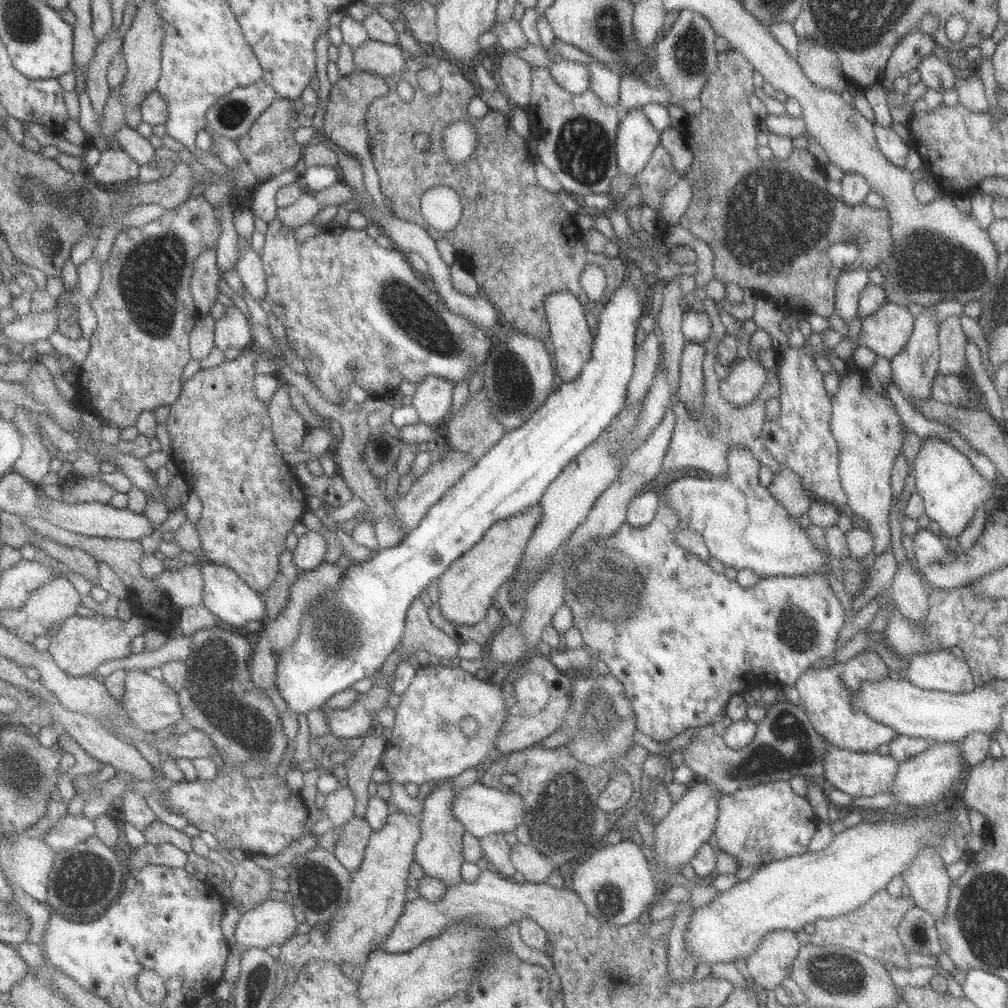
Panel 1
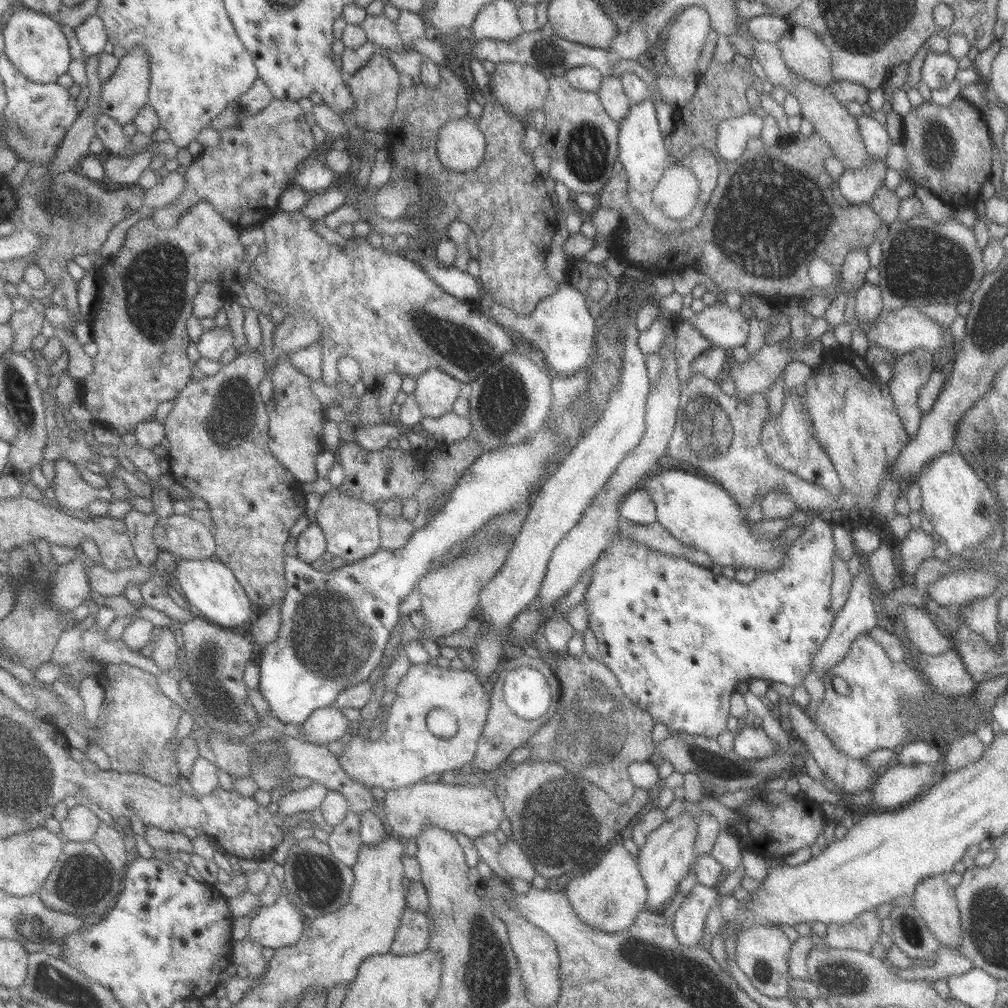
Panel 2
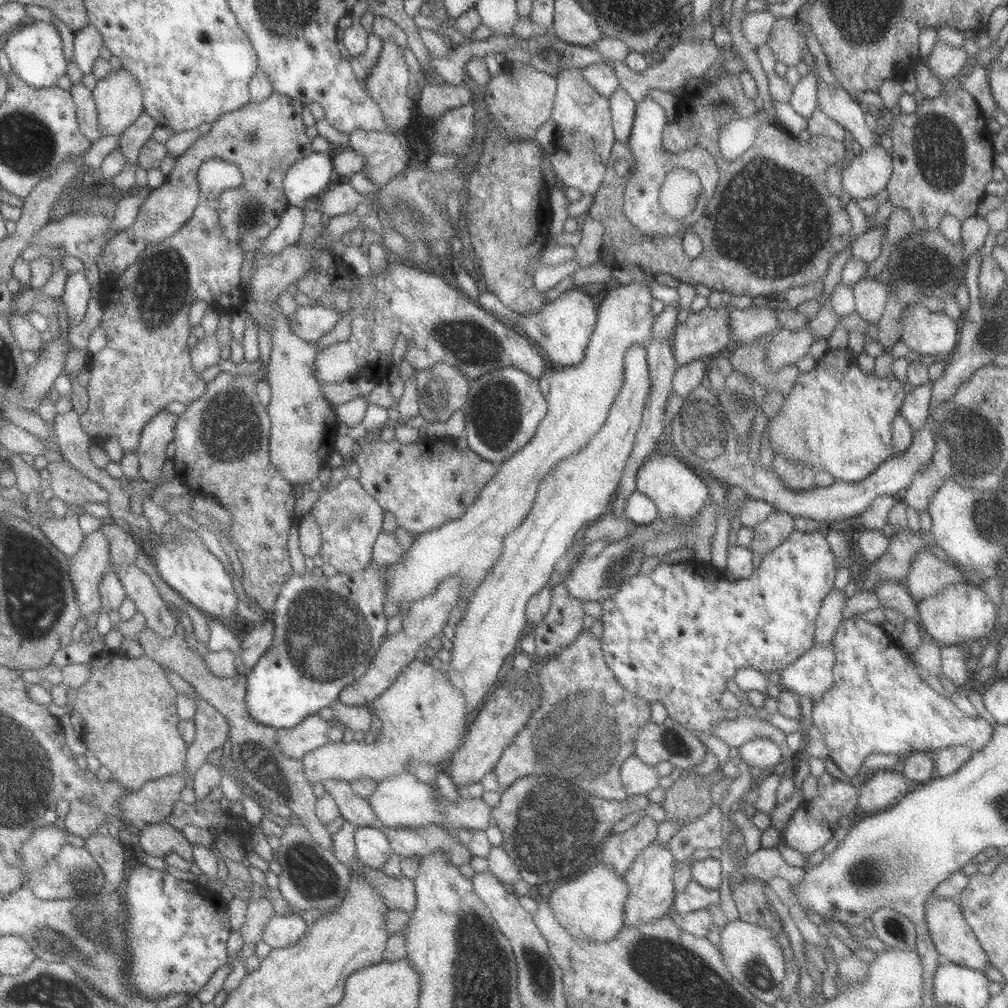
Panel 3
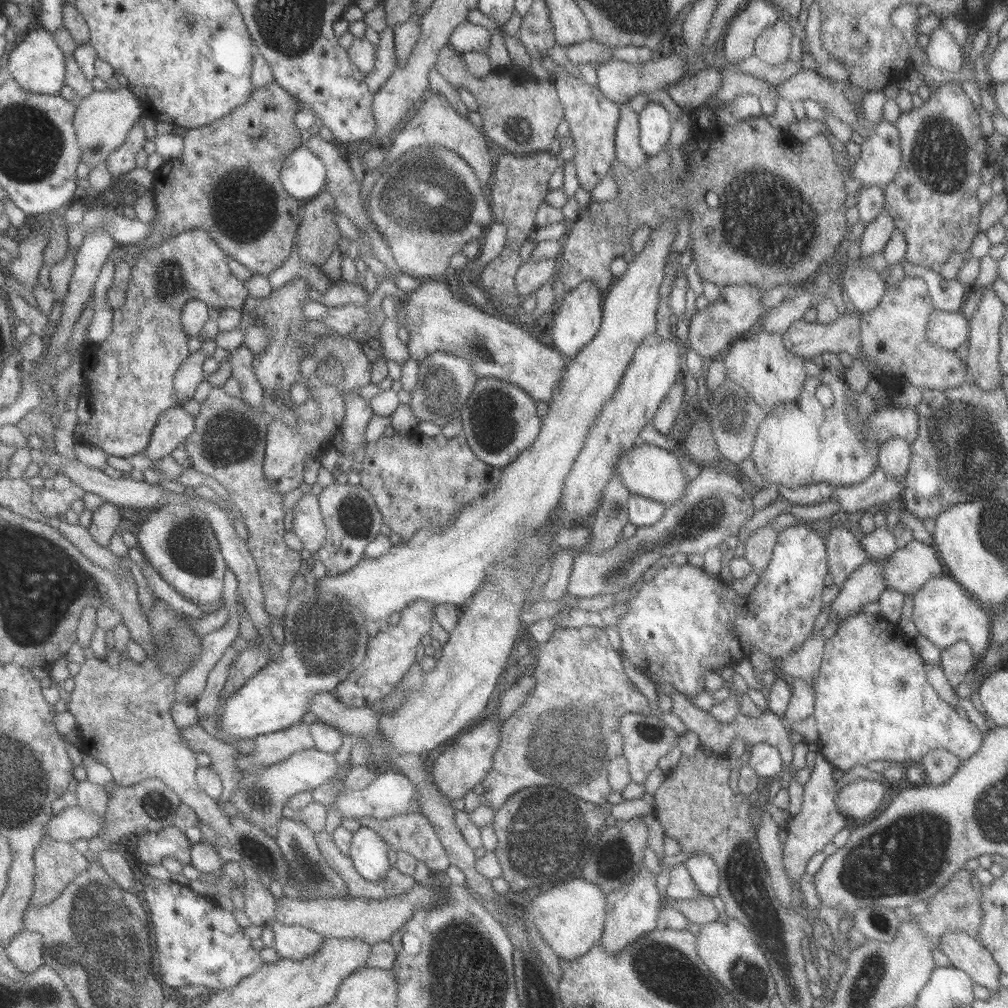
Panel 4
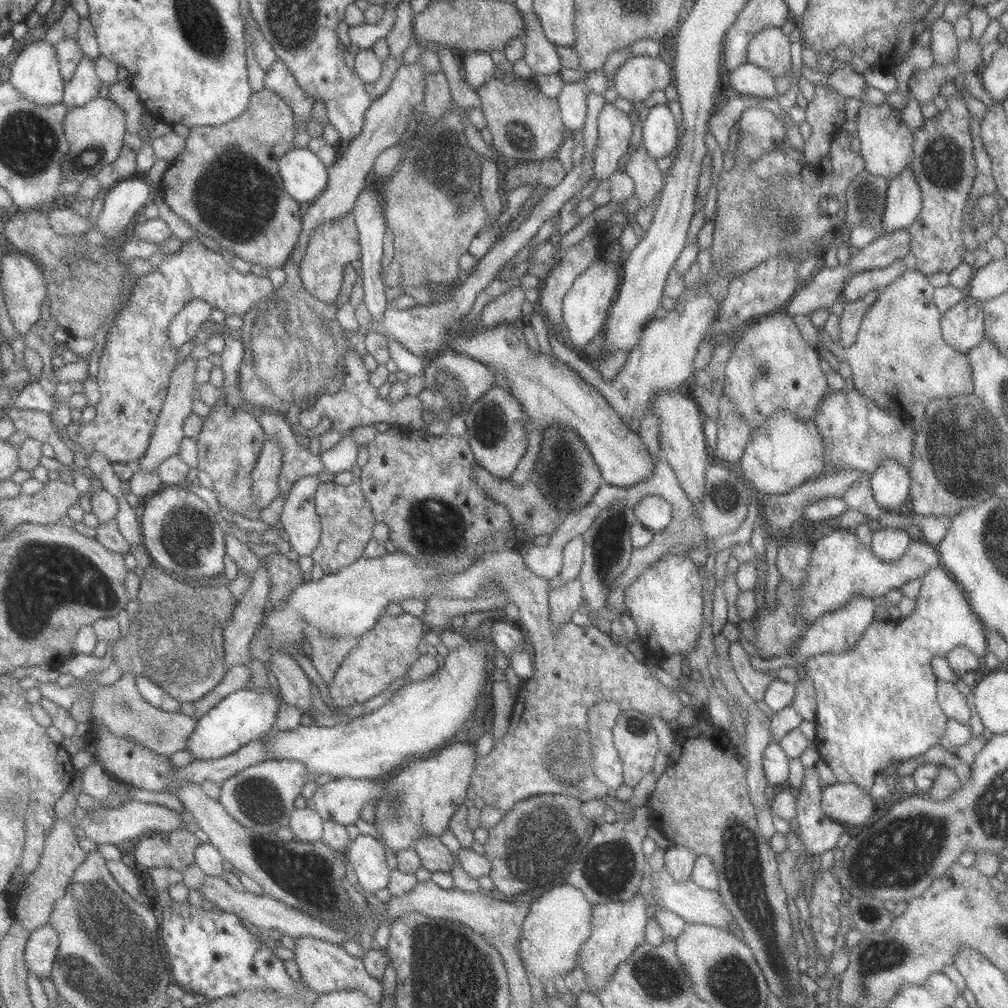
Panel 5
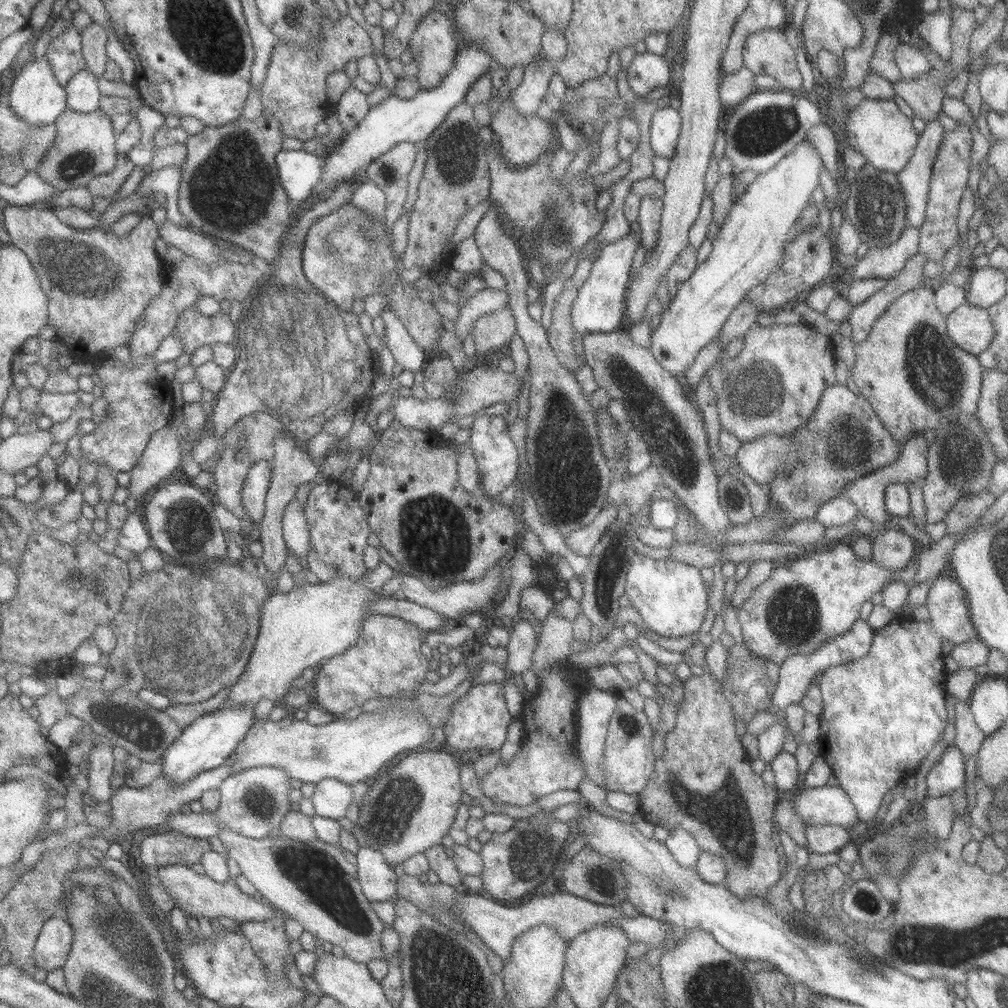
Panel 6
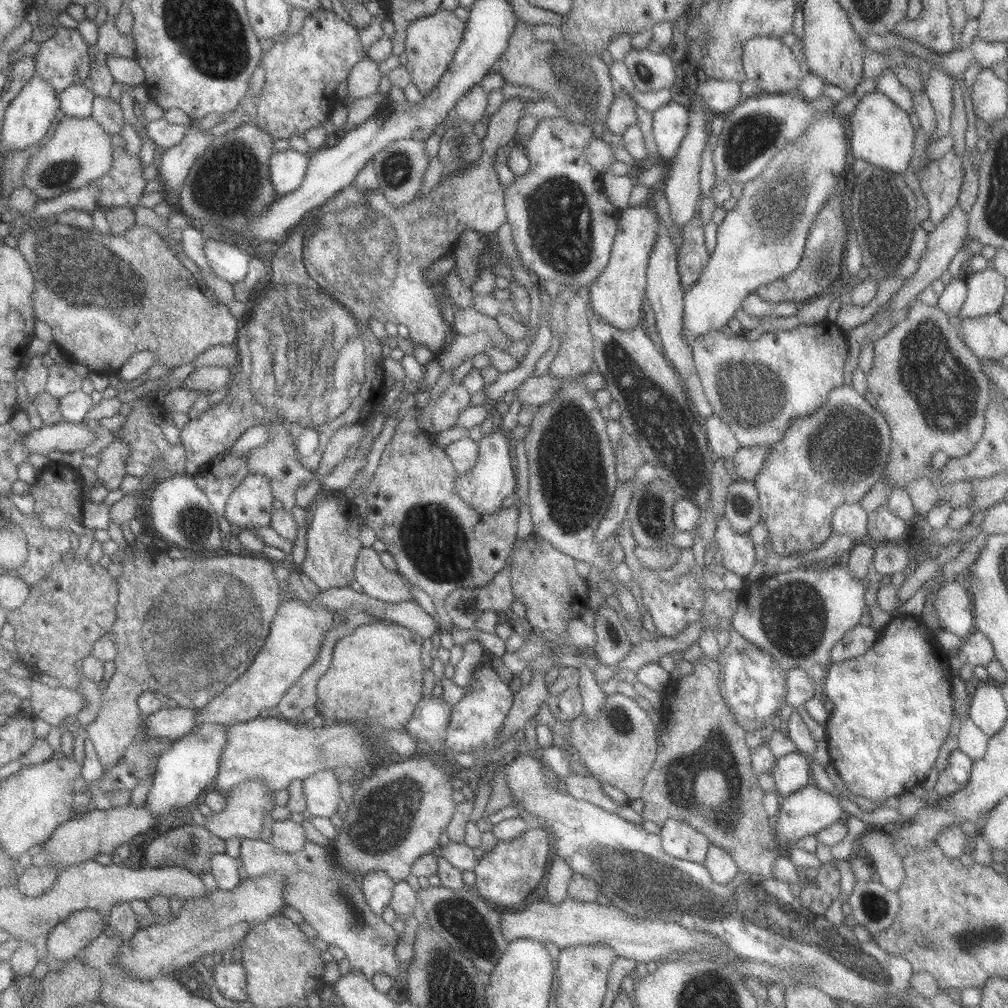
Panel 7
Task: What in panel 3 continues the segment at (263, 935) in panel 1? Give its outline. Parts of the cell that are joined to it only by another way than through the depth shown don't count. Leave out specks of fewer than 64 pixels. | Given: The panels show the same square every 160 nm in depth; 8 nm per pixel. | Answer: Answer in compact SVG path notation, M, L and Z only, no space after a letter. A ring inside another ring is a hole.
M298 914L275 915L266 926L263 941L271 949L287 948L297 944L307 934L310 926Z

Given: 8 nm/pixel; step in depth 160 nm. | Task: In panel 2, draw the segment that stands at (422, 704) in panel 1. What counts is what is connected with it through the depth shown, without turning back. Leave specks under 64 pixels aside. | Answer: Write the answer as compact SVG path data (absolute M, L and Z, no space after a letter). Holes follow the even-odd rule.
M431 662L411 664L400 682L396 686L394 701L389 706L386 730L379 740L373 742L361 742L358 736L354 736L349 744L343 748L339 756L339 763L346 774L356 782L369 787L382 789L384 792L401 789L422 782L433 774L457 773L469 768L479 750L479 742L482 741L483 732L487 720L492 712L491 692L485 692L484 684L473 671L454 669L450 666L440 667ZM436 709L447 709L457 718L459 732L453 738L443 739L434 736L428 730L429 713Z

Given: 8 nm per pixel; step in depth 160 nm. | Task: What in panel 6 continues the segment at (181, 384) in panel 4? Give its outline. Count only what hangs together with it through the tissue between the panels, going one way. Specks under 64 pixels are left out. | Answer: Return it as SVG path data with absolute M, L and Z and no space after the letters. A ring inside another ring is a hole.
M174 413L171 414L171 419L170 422L168 423L168 425L165 428L162 428L161 430L158 430L157 432L155 432L155 434L153 434L153 436L151 437L151 440L148 442L147 448L145 449L145 452L143 453L143 456L141 456L141 460L139 460L139 462L137 463L137 466L135 466L135 468L133 468L133 470L130 472L131 473L131 482L130 485L128 486L128 492L129 492L129 496L130 498L132 498L133 500L139 500L139 498L143 498L143 496L145 496L145 494L147 494L147 492L149 492L149 490L151 490L151 488L157 488L158 486L161 486L163 484L163 482L166 482L167 480L171 479L172 477L174 477L177 473L179 473L180 467L181 467L181 456L183 456L183 444L179 443L179 438L182 439L179 435L179 432L177 432L177 428L174 425L170 425L173 424L172 418L174 416Z

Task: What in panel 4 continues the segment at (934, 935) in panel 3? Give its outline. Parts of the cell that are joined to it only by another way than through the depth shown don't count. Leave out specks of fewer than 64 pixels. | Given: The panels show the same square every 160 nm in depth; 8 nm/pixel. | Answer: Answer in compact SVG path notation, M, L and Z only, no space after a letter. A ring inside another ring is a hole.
M963 932L942 934L938 950L948 958L953 968L962 970L973 985L987 988L990 995L995 995L1000 989L998 966L991 953L974 938Z

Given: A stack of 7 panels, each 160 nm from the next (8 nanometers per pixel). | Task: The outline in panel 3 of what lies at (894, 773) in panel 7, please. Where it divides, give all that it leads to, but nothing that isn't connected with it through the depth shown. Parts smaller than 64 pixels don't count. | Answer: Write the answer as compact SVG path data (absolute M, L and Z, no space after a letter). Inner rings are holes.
M957 583L942 588L942 591L927 597L916 603L919 613L919 622L931 641L939 647L965 644L967 640L983 638L993 629L995 619L995 608L989 597L972 584ZM853 617L851 619L842 618L831 637L830 647L833 653L833 666L831 667L832 683L821 695L821 698L812 704L811 722L813 723L812 726L823 738L823 743L827 750L827 757L846 777L853 778L859 771L859 767L861 767L863 761L865 761L865 758L871 754L891 755L902 759L913 753L934 754L936 751L941 750L941 748L947 748L949 746L965 746L971 753L976 753L989 741L992 726L983 718L978 717L974 720L973 718L968 718L967 715L961 713L949 699L933 691L933 689L923 681L921 676L916 673L913 665L908 662L907 657L903 657L903 654L899 653L900 646L896 645L895 641L893 641L880 625L867 622L861 617Z

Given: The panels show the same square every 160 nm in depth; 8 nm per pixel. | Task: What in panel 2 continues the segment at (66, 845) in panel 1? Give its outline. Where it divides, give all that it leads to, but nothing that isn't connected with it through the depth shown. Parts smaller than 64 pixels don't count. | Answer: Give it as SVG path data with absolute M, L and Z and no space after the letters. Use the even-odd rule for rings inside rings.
M77 804L68 810L62 822L62 836L65 843L89 842L94 840L102 821L93 810Z

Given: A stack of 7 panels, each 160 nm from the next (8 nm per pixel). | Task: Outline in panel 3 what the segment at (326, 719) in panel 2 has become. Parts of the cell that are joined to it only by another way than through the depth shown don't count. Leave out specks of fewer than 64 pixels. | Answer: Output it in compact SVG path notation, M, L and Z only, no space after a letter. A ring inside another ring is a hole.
M318 714L311 715L293 729L279 729L279 749L289 759L302 760L315 750L329 743L330 721L323 720Z

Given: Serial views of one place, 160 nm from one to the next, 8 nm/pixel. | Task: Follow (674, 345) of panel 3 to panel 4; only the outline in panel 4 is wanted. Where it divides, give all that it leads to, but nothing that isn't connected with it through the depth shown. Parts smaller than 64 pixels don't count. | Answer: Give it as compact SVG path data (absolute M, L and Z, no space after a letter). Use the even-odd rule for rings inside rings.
M751 286L721 287L721 292L713 295L703 310L695 311L691 316L688 324L687 344L683 345L685 349L686 347L691 348L700 358L713 359L721 357L737 338L744 336L745 333L755 328L757 319L759 319L759 315L763 313L765 308L760 302L764 294L758 288L751 288Z

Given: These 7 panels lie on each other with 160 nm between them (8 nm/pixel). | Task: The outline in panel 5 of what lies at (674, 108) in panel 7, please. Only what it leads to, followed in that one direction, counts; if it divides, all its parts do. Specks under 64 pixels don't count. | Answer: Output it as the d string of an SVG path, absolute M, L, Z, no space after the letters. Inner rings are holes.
M667 104L649 107L641 130L641 144L653 159L668 155L678 146L675 120Z

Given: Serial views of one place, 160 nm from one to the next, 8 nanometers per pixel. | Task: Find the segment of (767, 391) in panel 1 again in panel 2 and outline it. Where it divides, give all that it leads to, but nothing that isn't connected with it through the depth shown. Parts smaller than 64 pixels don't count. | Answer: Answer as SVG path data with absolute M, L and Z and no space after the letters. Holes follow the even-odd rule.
M693 373L689 380L680 386L676 419L671 437L666 444L667 456L675 458L679 462L688 461L694 467L699 468L701 472L704 471L704 476L708 476L712 482L719 484L744 510L751 506L752 500L757 494L767 494L774 488L782 488L791 497L796 510L805 514L820 514L819 516L824 515L824 517L832 519L842 512L859 510L859 508L855 508L856 500L848 492L842 490L836 497L832 498L819 486L805 482L773 464L767 458L759 442L760 432L767 418L767 405L763 394L749 395L745 402L739 400L737 396L731 397L723 394L719 388L718 380L711 381L701 374Z

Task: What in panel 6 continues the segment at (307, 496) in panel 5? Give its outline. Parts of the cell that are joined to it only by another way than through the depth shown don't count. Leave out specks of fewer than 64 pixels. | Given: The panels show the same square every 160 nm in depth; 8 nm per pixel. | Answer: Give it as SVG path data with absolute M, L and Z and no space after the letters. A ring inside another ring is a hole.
M290 502L283 513L283 533L287 546L295 555L307 558L311 548L311 531L305 514L306 507Z

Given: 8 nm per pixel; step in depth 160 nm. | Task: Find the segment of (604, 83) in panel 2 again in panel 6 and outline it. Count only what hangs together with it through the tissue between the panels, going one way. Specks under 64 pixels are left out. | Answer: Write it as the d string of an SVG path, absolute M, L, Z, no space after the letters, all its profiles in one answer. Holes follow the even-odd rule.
M653 195L640 199L636 221L640 243L643 244L646 254L651 253L651 248L655 247L655 236L657 228L659 228L661 209L661 199L655 199Z

